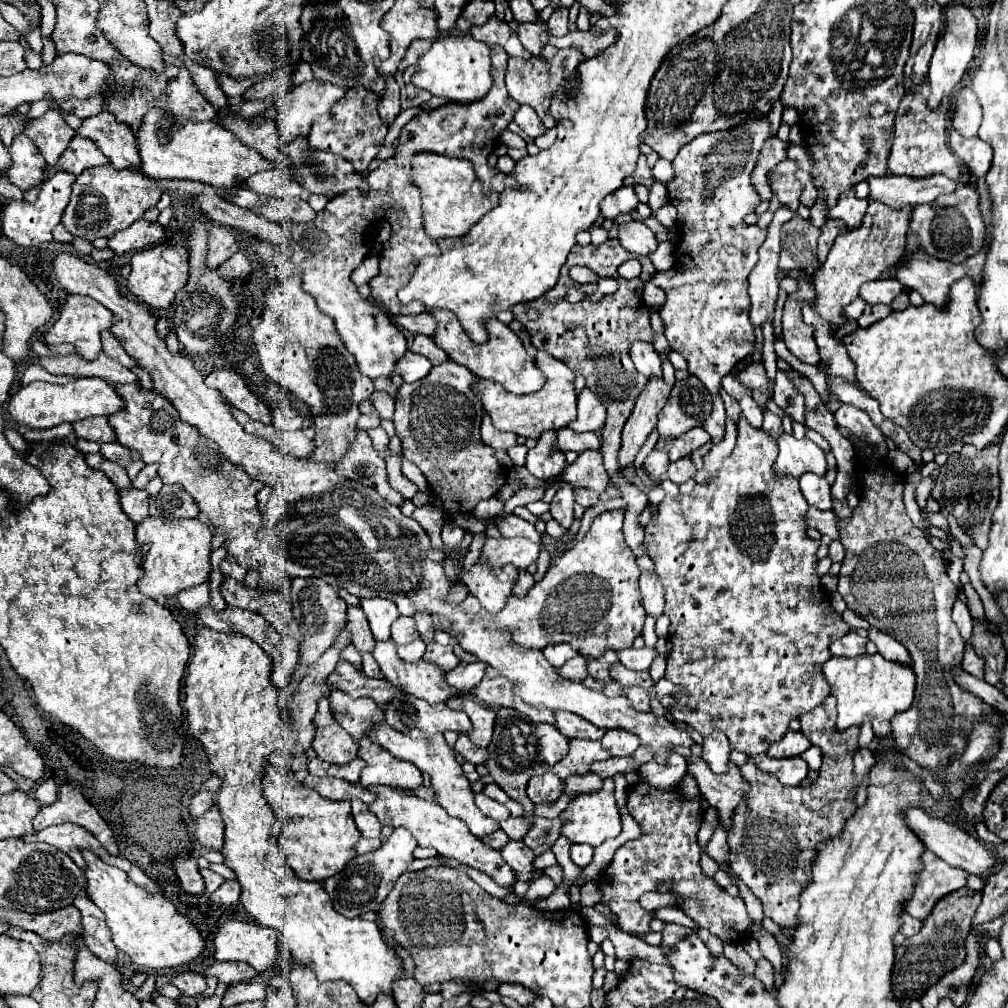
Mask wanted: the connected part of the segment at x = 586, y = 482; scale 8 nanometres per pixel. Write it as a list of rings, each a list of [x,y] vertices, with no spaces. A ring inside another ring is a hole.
[[[582,452],[574,464],[566,466],[564,476],[558,477],[548,487],[562,481],[570,482],[574,488],[588,488],[588,490],[596,490],[596,494],[602,494],[608,486],[606,470],[602,464],[602,454],[600,452]]]

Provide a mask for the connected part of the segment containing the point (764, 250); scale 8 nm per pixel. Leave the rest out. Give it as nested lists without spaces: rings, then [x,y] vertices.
[[[786,206],[776,210],[772,224],[768,226],[768,236],[760,246],[760,260],[748,276],[748,294],[752,300],[750,322],[762,328],[762,324],[774,320],[774,304],[778,298],[778,256],[780,256],[780,232],[782,226],[794,216]]]

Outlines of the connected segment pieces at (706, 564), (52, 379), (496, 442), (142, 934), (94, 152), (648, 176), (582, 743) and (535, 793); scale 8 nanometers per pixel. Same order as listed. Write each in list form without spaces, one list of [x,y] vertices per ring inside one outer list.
[[[740,416],[738,422],[738,442],[734,452],[724,460],[724,466],[720,468],[718,476],[712,478],[708,486],[696,484],[696,488],[686,494],[686,496],[676,496],[674,500],[666,500],[658,506],[658,516],[650,520],[646,526],[646,554],[654,560],[654,570],[658,572],[664,588],[666,588],[666,606],[664,614],[670,618],[670,642],[672,642],[672,652],[668,654],[668,666],[666,666],[666,680],[678,686],[678,690],[672,694],[672,706],[670,712],[674,720],[690,724],[700,736],[708,736],[714,730],[720,730],[728,736],[730,746],[738,752],[744,752],[746,756],[756,756],[762,752],[768,752],[770,744],[778,742],[782,734],[788,730],[788,722],[792,718],[798,718],[810,710],[814,710],[818,704],[824,702],[824,698],[830,694],[830,686],[826,678],[822,678],[822,664],[832,658],[828,646],[832,640],[848,634],[850,626],[842,622],[842,616],[832,608],[830,596],[824,594],[820,576],[816,572],[818,566],[818,556],[816,550],[820,546],[820,540],[812,540],[806,534],[806,510],[808,504],[802,498],[800,486],[796,478],[782,478],[776,480],[774,474],[774,462],[778,456],[778,446],[774,444],[772,436],[768,436],[764,430],[756,430],[748,424],[744,416]]]
[[[31,364],[25,370],[21,383],[22,385],[28,385],[35,381],[44,381],[54,384],[66,384],[70,382],[70,380],[74,380],[74,378],[69,376],[53,375],[39,364]]]
[[[488,414],[482,420],[482,430],[480,432],[482,432],[484,444],[492,446],[494,450],[508,450],[508,448],[512,448],[516,444],[516,434],[514,432],[500,432],[500,430],[496,430],[492,426],[492,420],[490,420]]]
[[[82,852],[86,860],[88,896],[106,914],[106,924],[112,932],[112,942],[118,950],[130,956],[138,966],[150,970],[176,970],[190,964],[204,950],[204,940],[198,928],[182,916],[172,902],[162,896],[152,896],[136,886],[122,870],[104,864],[96,854]]]
[[[74,136],[70,146],[66,148],[66,154],[62,154],[62,158],[48,168],[48,174],[56,174],[56,172],[70,172],[74,176],[82,174],[82,170],[86,168],[96,168],[96,166],[104,166],[110,164],[110,160],[98,150],[98,146],[94,142],[90,142],[88,138],[80,138]]]
[[[644,154],[638,158],[638,168],[636,168],[636,172],[634,172],[634,184],[642,184],[642,186],[646,186],[646,188],[652,186],[652,170],[648,168]]]
[[[570,740],[568,754],[552,768],[554,774],[568,778],[570,774],[588,774],[588,766],[592,762],[600,762],[610,758],[610,752],[602,748],[600,742],[590,740]]]
[[[546,772],[544,776],[534,776],[528,782],[528,798],[534,804],[546,804],[556,802],[564,790],[564,784],[558,776]]]

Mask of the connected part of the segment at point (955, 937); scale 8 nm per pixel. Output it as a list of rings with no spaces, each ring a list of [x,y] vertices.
[[[960,888],[942,896],[930,918],[922,922],[922,930],[912,938],[906,938],[902,946],[896,948],[896,964],[892,970],[894,990],[900,1002],[918,1000],[932,984],[936,984],[944,974],[960,966],[966,958],[966,936],[970,932],[970,922],[980,906],[982,894],[978,890]]]

